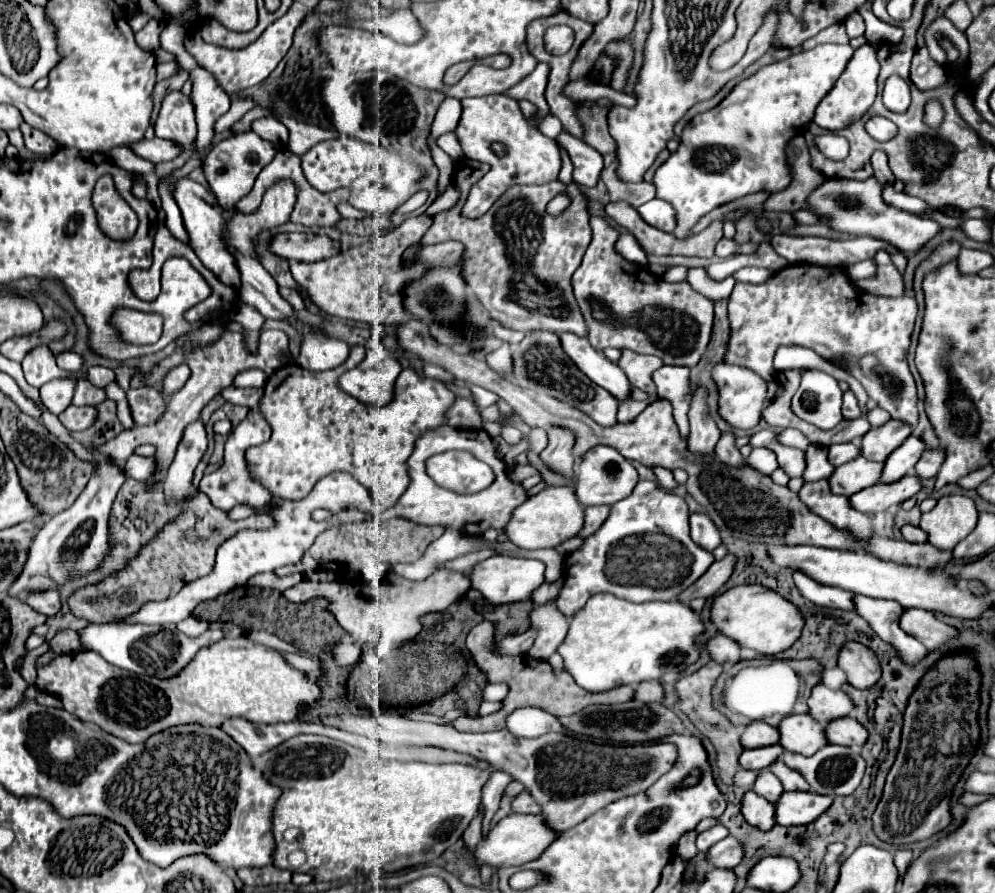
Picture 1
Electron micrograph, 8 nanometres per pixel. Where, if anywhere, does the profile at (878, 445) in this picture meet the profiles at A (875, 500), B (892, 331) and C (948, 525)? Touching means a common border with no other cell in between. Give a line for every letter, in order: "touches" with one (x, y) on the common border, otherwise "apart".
A: apart
B: touches (902, 422)
C: apart

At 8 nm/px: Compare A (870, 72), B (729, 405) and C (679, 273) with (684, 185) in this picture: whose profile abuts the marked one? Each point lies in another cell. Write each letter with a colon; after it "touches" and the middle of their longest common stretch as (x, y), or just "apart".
A: touches (833, 85)
B: apart
C: apart

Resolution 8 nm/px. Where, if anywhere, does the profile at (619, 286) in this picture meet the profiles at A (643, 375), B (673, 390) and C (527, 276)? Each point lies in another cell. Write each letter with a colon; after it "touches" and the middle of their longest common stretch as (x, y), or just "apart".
A: touches (645, 353)
B: touches (677, 365)
C: touches (573, 274)

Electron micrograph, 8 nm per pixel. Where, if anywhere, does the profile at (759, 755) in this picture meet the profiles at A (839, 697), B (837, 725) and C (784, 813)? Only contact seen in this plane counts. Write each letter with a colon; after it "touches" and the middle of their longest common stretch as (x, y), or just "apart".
A: apart
B: apart
C: apart

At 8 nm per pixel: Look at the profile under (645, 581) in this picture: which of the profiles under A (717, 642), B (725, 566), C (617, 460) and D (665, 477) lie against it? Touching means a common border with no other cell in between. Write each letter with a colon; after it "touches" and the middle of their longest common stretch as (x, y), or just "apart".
A: apart
B: touches (695, 580)
C: touches (628, 495)
D: touches (662, 487)

